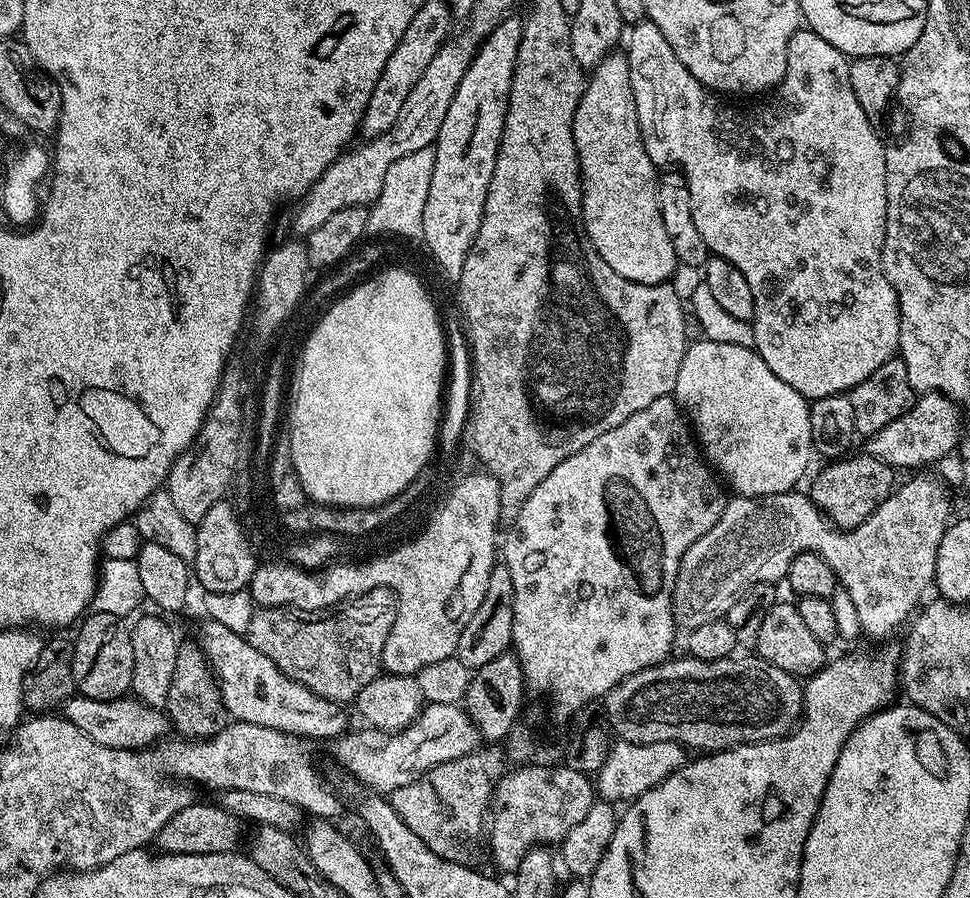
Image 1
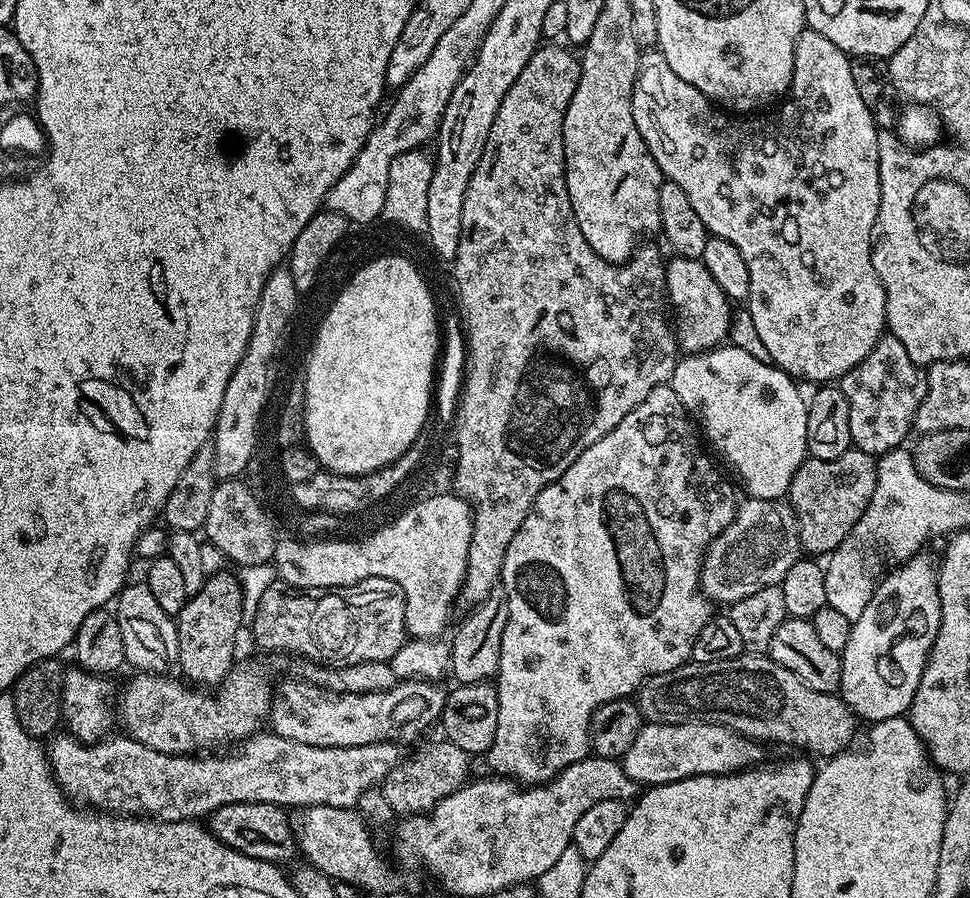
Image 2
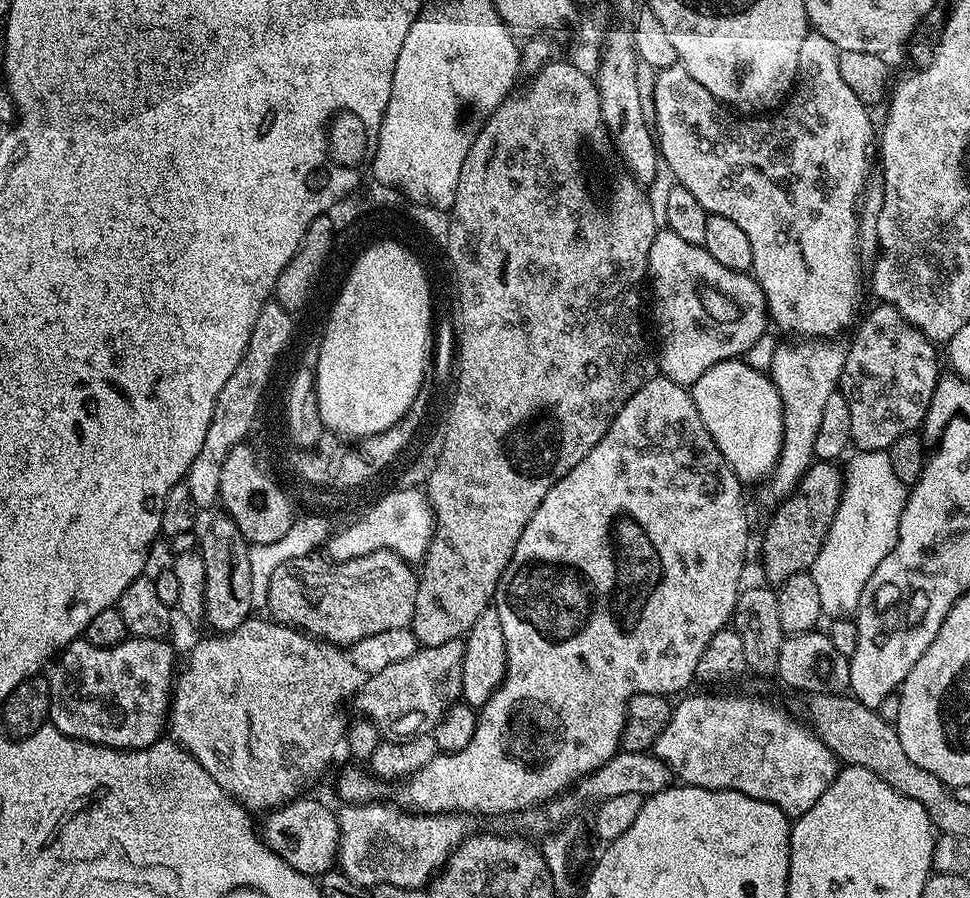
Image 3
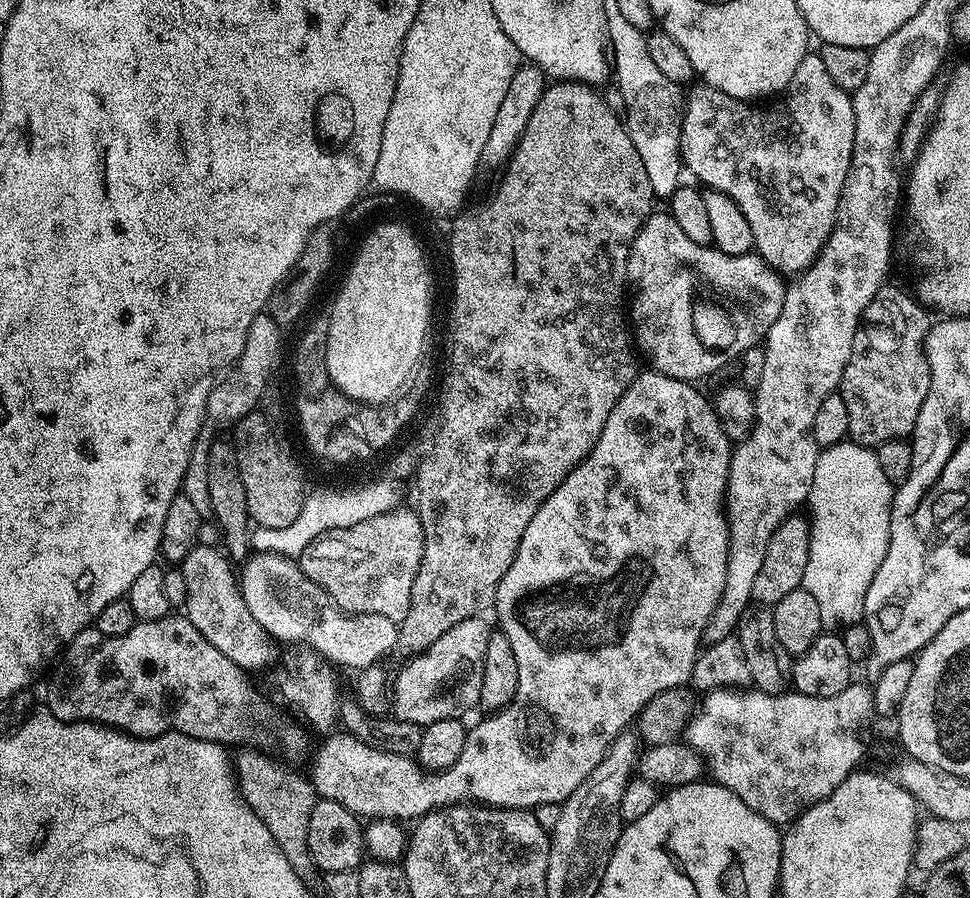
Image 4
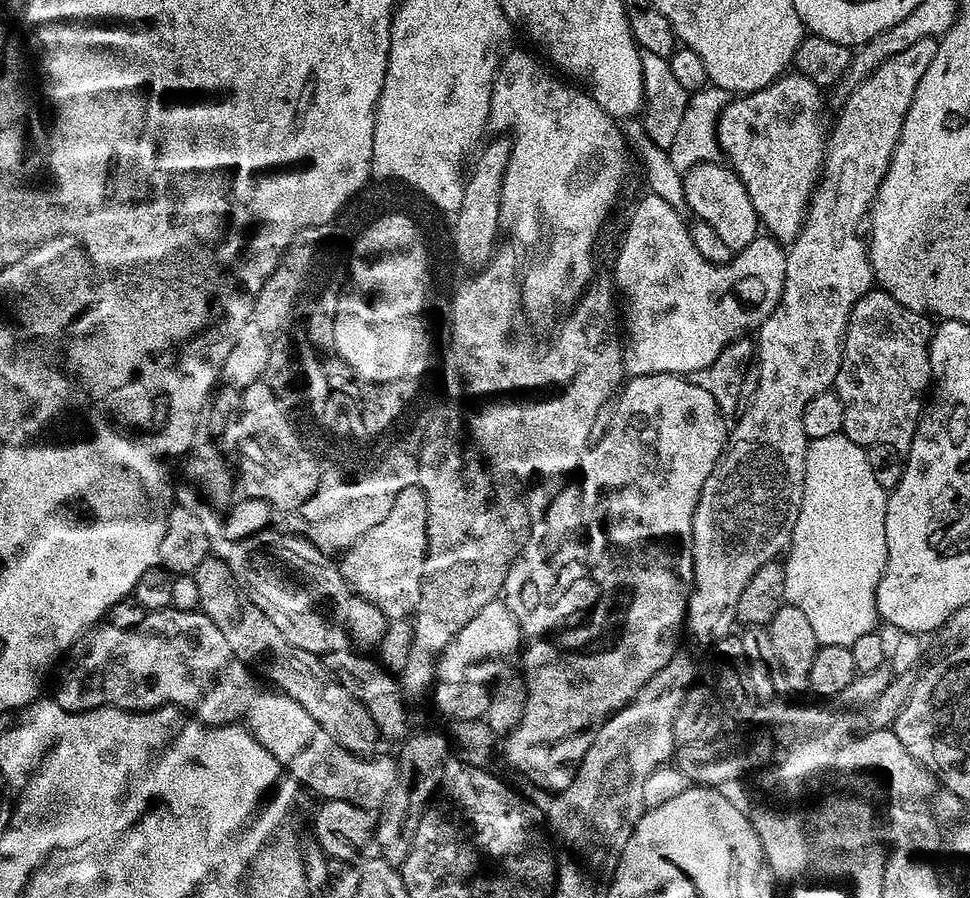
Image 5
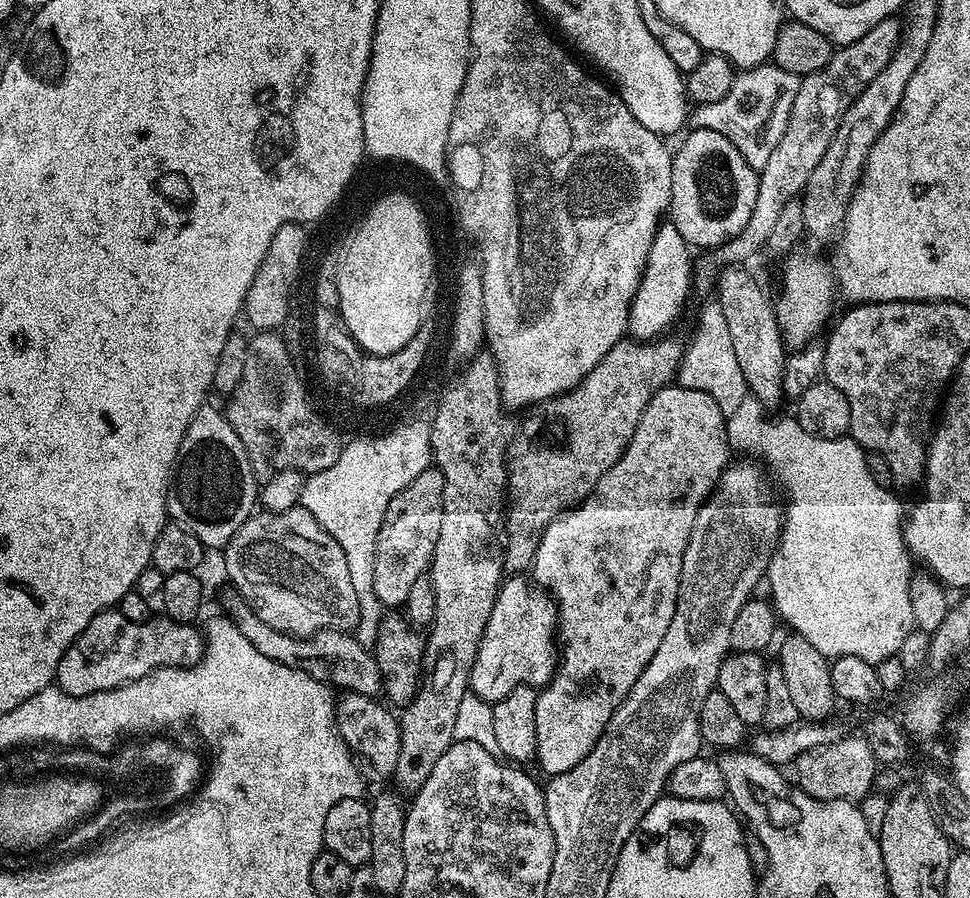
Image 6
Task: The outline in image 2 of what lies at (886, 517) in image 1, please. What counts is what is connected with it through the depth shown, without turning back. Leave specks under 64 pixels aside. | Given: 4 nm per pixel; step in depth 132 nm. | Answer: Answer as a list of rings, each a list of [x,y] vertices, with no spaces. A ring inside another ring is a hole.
[[[787,499],[745,501],[737,507],[730,526],[714,538],[700,565],[700,591],[717,605],[731,606],[762,586],[780,585],[786,570],[802,556],[798,518]]]

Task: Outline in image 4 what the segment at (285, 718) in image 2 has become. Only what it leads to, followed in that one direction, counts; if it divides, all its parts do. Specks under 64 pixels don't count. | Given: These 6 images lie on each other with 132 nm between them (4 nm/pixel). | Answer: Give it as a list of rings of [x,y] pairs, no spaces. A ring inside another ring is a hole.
[[[479,615],[466,618],[466,622],[458,622],[458,626],[453,626],[438,638],[423,652],[411,657],[407,661],[408,665],[395,673],[394,687],[390,692],[390,708],[394,713],[395,719],[409,724],[433,724],[443,720],[454,720],[463,717],[463,712],[468,712],[473,707],[479,705],[480,695],[482,694],[482,674],[484,673],[484,659],[486,658],[486,648],[490,627]]]

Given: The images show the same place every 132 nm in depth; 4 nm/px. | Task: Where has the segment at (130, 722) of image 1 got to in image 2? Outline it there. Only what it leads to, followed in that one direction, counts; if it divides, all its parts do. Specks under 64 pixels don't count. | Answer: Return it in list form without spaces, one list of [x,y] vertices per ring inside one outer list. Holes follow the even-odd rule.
[[[237,663],[213,691],[216,692],[213,696],[208,693],[211,691],[201,690],[173,676],[136,674],[119,693],[119,723],[121,720],[123,731],[133,740],[142,742],[142,746],[175,756],[204,754],[254,736],[265,727],[274,691],[266,669],[256,664]]]

